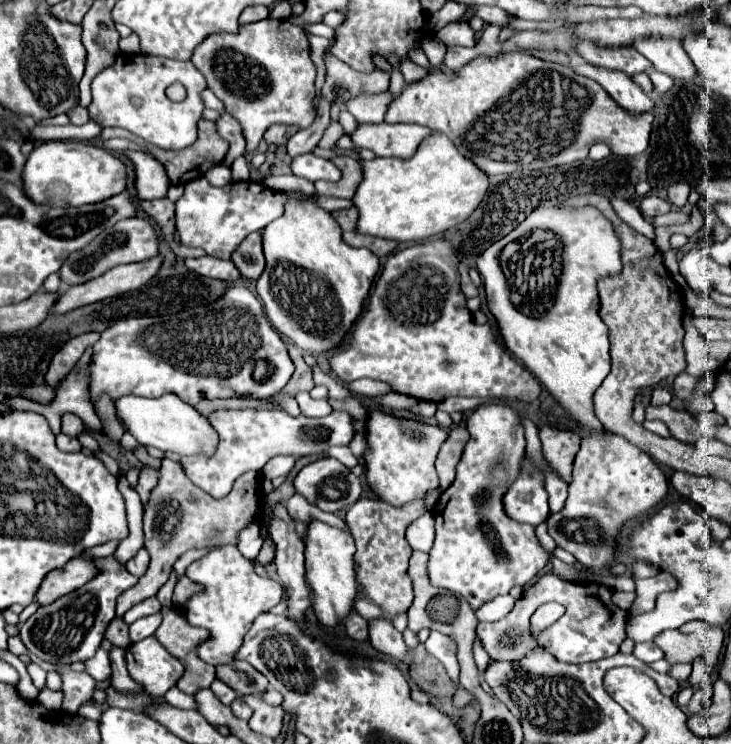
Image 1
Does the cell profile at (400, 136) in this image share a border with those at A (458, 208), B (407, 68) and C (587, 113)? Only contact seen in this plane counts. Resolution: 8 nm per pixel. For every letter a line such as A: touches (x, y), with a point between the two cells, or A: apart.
A: touches (403, 157)
B: apart
C: touches (409, 123)

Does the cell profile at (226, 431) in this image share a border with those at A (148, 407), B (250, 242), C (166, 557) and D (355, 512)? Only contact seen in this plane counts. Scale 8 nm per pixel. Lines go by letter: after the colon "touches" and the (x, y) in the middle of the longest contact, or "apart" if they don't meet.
A: touches (199, 454)
B: apart
C: touches (202, 488)
D: apart

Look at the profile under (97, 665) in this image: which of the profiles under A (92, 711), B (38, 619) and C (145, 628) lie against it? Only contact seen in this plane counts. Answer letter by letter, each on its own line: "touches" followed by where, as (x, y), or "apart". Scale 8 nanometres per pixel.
A: apart
B: touches (96, 652)
C: apart

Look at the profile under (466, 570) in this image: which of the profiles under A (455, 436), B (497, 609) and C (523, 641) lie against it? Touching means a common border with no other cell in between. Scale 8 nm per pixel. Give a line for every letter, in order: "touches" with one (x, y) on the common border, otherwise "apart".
A: touches (461, 455)
B: touches (489, 600)
C: touches (531, 581)

